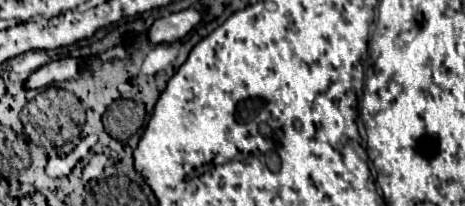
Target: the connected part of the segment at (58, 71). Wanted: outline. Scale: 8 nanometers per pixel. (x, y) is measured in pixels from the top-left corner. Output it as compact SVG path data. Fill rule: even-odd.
M62 58L62 60L54 60L46 66L42 66L40 70L32 72L28 76L28 80L24 82L24 88L42 88L42 86L50 86L54 82L62 82L62 80L72 80L80 76L80 62L76 58Z

